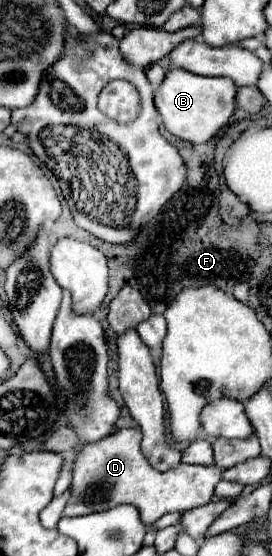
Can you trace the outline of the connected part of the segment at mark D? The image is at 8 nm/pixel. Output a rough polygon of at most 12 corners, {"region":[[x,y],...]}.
{"region":[[141,430],[75,458],[63,516],[131,504],[143,524],[211,502],[217,466],[157,472]]}

